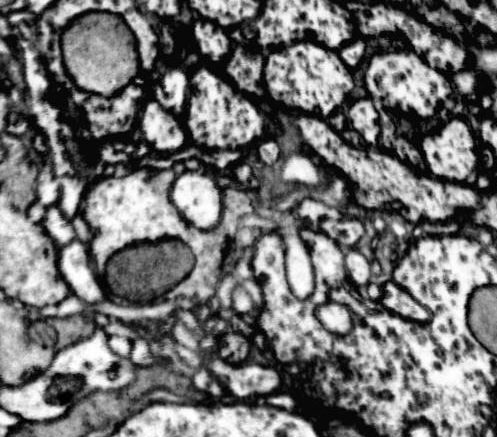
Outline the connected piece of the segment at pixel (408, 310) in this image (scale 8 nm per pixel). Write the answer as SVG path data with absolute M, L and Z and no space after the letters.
M388 281L384 287L382 287L382 299L380 299L380 303L388 309L388 311L392 311L392 313L396 313L396 315L400 315L400 317L404 317L404 319L410 319L410 321L418 321L418 323L426 323L428 319L430 319L430 313L428 313L428 309L424 309L410 293L406 293L400 285L396 285L394 281Z

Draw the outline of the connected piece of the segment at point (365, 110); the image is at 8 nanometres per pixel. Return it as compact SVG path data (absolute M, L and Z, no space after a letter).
M366 97L366 99L354 101L350 111L348 111L348 119L350 119L352 129L358 131L368 145L376 145L378 143L380 117L378 117L378 111L372 105L372 99Z

